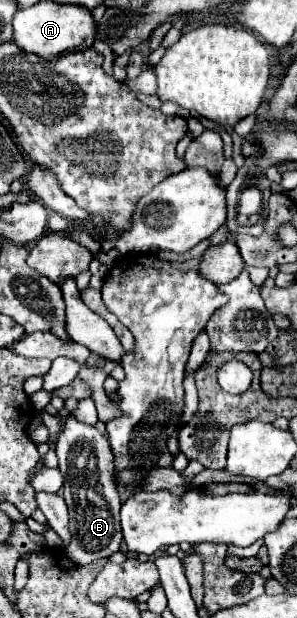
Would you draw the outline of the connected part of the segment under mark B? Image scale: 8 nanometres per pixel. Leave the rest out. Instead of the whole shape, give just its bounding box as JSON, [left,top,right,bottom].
[56,417,120,565]

